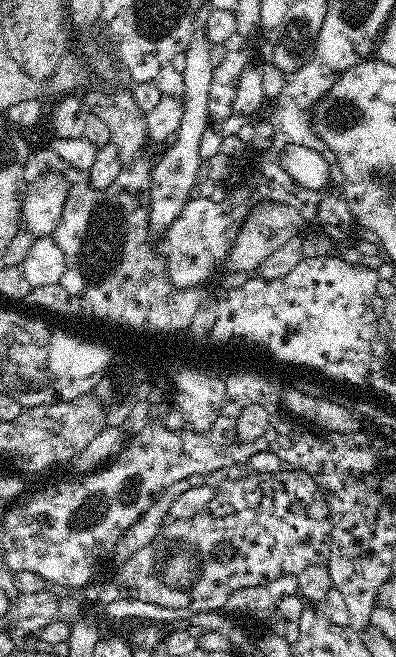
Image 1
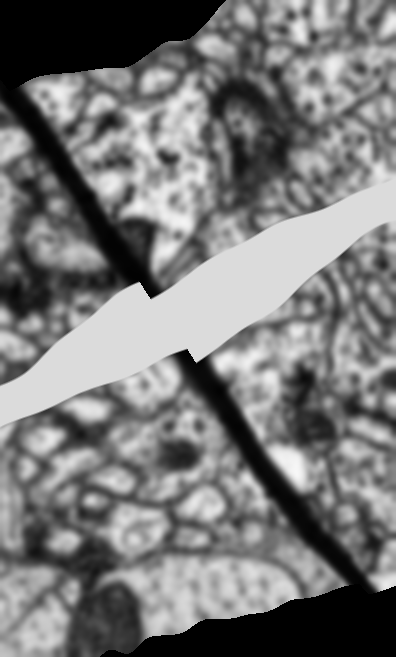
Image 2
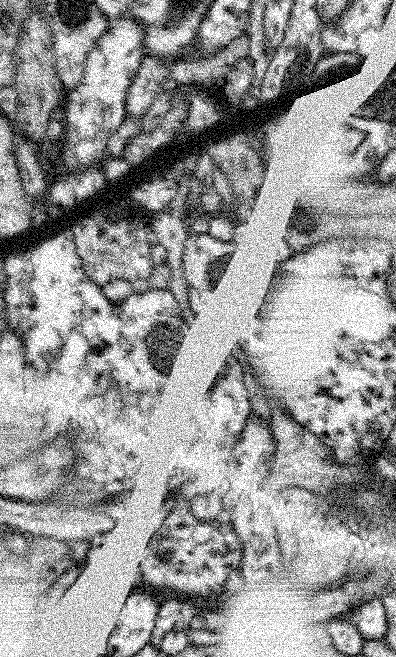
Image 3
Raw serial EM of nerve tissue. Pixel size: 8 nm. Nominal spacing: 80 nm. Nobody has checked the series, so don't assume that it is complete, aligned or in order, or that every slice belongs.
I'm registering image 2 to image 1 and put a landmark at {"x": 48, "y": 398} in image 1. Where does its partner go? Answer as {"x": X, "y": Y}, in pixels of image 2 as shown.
{"x": 333, "y": 485}

